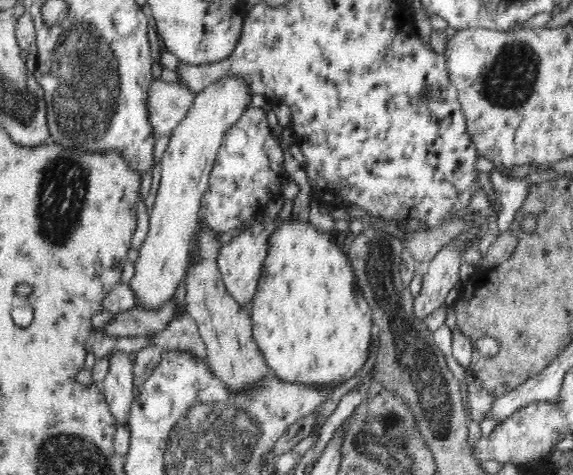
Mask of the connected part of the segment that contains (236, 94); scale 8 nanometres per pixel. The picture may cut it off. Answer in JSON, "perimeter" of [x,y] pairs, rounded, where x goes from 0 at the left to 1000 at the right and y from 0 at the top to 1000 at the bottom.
{"perimeter":[[[394,160],[387,168],[375,171],[363,183],[340,198],[339,215],[321,253],[302,272],[290,316],[283,326],[281,375],[272,406],[267,438],[262,440],[260,482],[251,514],[244,520],[244,535],[236,549],[234,579],[222,604],[234,615],[239,646],[248,638],[251,653],[272,655],[279,642],[286,642],[304,613],[311,608],[314,592],[323,583],[328,564],[328,537],[333,533],[335,495],[342,484],[351,419],[365,392],[365,368],[384,314],[396,272],[424,246],[429,229],[438,219],[438,187],[422,166],[412,160]]]}

